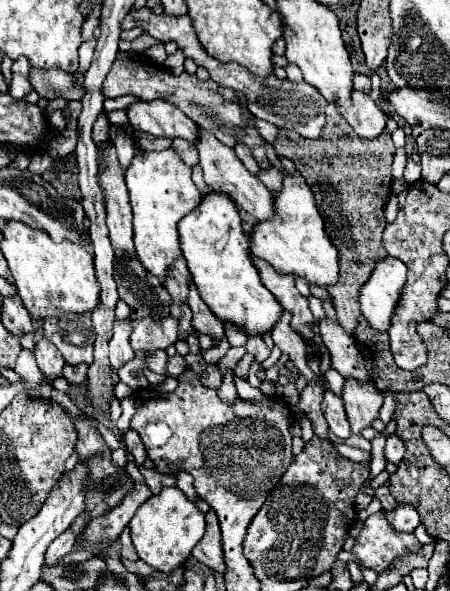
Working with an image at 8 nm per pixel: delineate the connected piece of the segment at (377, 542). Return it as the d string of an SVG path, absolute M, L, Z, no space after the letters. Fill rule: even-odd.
M379 511L367 517L363 523L363 531L355 541L353 553L365 567L383 573L395 557L401 557L403 553L415 553L419 549L421 543L413 533L397 533Z

